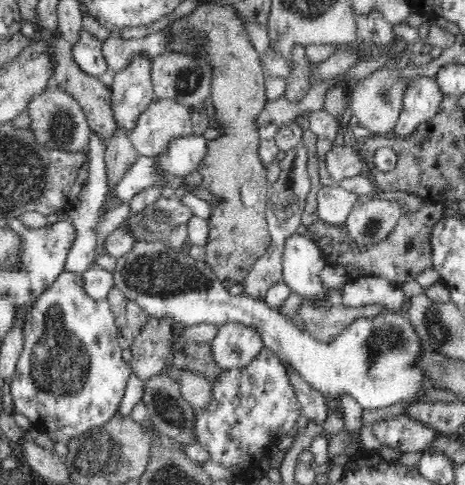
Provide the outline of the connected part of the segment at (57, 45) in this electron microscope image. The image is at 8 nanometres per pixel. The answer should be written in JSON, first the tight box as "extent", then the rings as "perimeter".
{"extent":[50,34,117,144],"perimeter":[[[61,34],[51,42],[50,47],[55,52],[53,84],[57,88],[68,92],[81,105],[81,108],[85,111],[89,128],[91,131],[96,132],[98,136],[104,138],[105,144],[107,144],[117,128],[113,111],[111,111],[110,87],[107,87],[97,77],[93,77],[79,68],[79,65],[74,62],[72,44],[66,41]]]}

